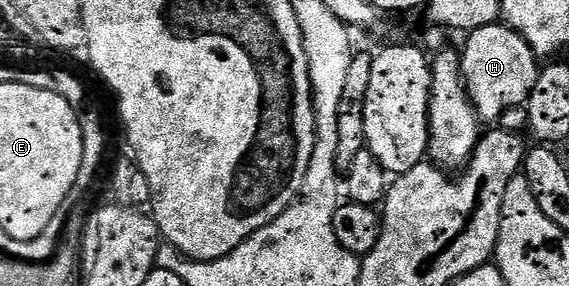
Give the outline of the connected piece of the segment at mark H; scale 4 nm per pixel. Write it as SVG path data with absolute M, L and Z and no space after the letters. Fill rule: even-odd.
M504 23L479 27L468 34L464 41L465 49L460 50L460 55L466 94L476 107L477 116L482 122L500 122L504 113L520 109L528 102L537 82L539 58L527 39L523 39L523 35Z

